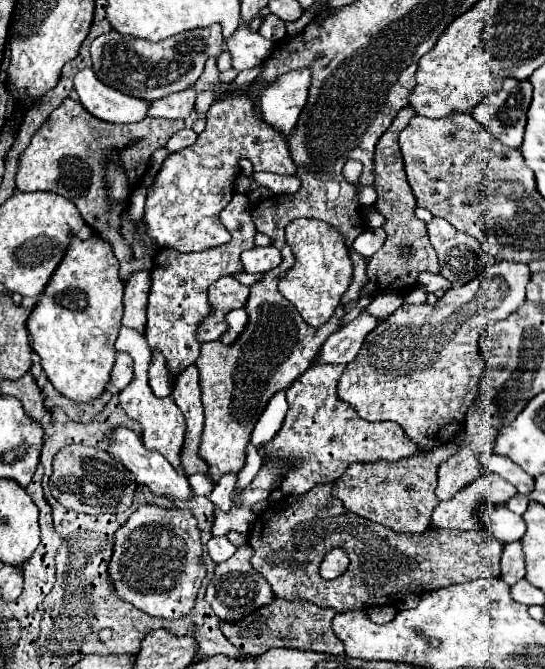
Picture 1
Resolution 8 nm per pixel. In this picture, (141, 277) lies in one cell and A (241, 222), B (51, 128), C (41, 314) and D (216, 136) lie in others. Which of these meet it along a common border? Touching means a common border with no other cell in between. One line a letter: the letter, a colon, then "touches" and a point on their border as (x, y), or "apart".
A: touches (147, 300)
B: touches (136, 270)
C: touches (122, 304)
D: apart

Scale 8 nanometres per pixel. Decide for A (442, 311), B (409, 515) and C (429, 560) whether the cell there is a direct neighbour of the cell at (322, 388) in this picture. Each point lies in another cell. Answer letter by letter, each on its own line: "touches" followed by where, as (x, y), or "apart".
A: touches (373, 420)
B: touches (375, 462)
C: touches (308, 489)

